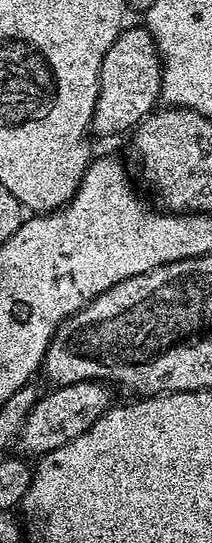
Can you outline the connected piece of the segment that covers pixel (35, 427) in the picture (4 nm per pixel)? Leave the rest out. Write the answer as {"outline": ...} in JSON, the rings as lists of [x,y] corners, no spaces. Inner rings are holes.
{"outline":[[[65,383],[48,390],[52,391],[45,390],[30,409],[18,436],[18,444],[25,451],[21,452],[28,457],[45,455],[48,451],[65,447],[74,441],[74,437],[82,437],[82,433],[93,427],[114,403],[113,388],[106,383]]]}

